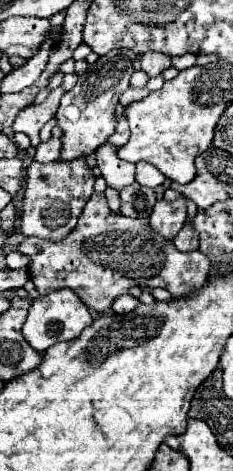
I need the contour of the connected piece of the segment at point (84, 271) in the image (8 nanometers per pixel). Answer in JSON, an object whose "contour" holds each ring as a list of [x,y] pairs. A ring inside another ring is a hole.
{"contour":[[[95,192],[87,200],[81,218],[79,226],[59,242],[31,236],[17,246],[17,252],[25,254],[31,262],[29,274],[41,296],[59,288],[71,288],[91,310],[107,314],[115,298],[129,294],[135,286],[165,288],[175,298],[183,298],[203,288],[209,278],[211,264],[203,252],[193,250],[191,254],[181,254],[173,242],[159,238],[147,220],[113,214],[107,206],[105,192]]]}

